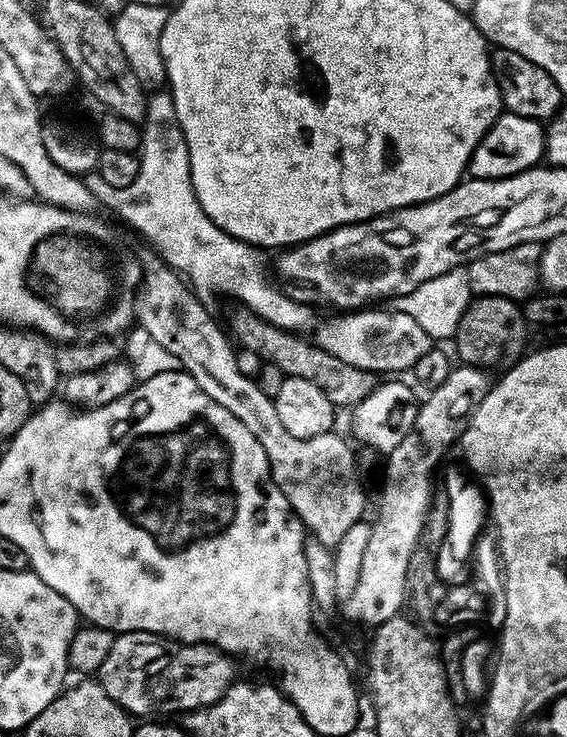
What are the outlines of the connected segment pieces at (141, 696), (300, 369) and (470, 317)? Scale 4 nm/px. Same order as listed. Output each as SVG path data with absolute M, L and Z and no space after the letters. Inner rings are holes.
M122 632L102 662L98 682L109 698L133 717L152 718L155 712L183 714L218 702L230 685L237 683L236 664L233 657L211 644L182 644L153 632Z
M236 306L228 316L226 328L239 347L254 350L254 354L258 354L265 365L273 364L284 376L306 378L306 382L314 382L314 386L318 386L318 390L322 390L322 394L326 394L326 398L330 398L337 409L353 409L378 385L377 373L350 366L350 362L342 362L342 358L334 358L334 354L322 350L311 339L303 340L303 335L274 326L249 308Z
M477 296L468 303L462 322L458 322L454 337L455 355L460 355L465 365L475 368L493 370L499 364L508 366L519 360L525 351L524 339L528 332L530 328L524 318L524 309L517 301L501 296Z

